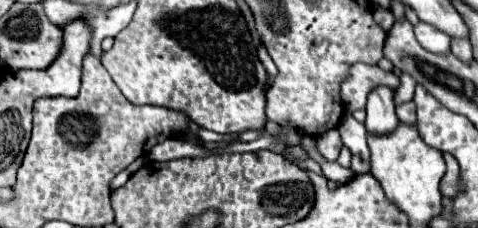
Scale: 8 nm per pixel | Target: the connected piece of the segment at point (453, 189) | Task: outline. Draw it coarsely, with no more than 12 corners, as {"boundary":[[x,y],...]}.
{"boundary":[[444,154],[442,196],[454,200],[462,190],[458,162]]}

